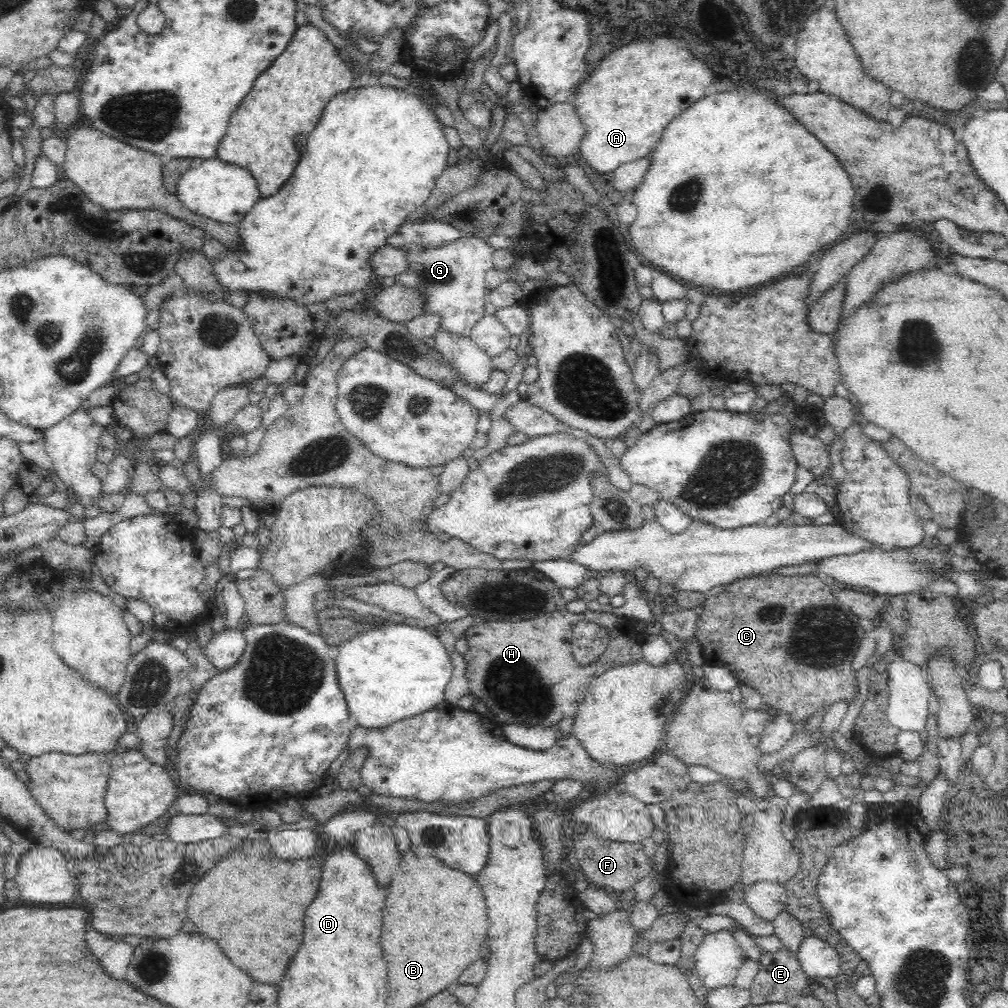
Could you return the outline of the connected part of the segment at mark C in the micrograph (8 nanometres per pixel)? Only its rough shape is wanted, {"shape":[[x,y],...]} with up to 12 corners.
{"shape":[[818,575],[708,594],[695,634],[794,724],[859,694],[866,633]]}

